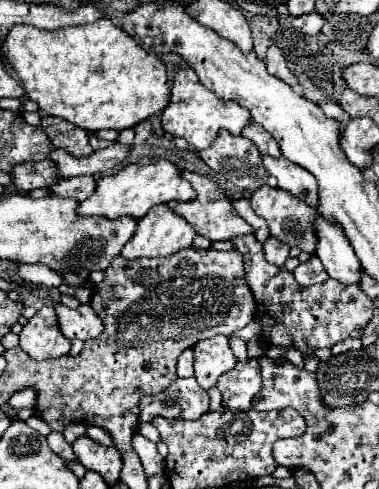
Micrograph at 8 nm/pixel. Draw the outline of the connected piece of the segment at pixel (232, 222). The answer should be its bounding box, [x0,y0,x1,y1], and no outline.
[170,172,254,240]

